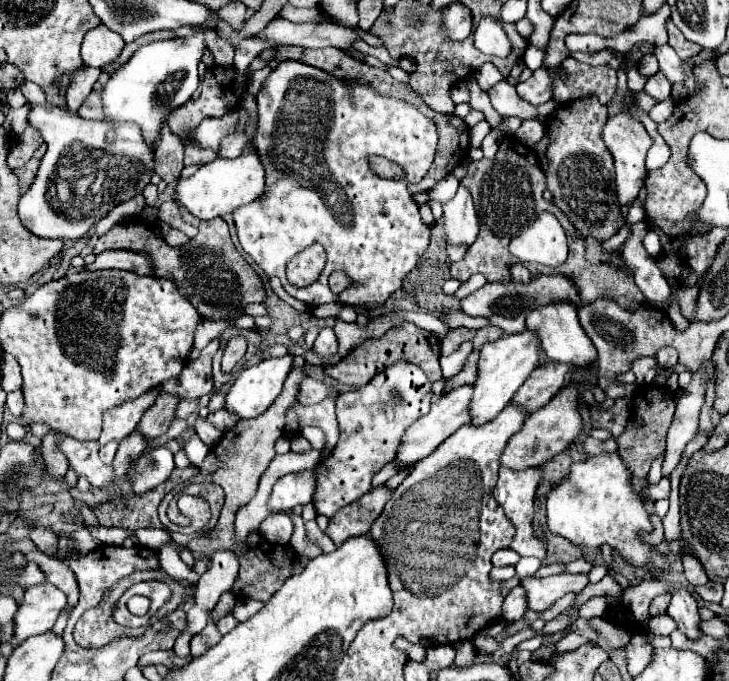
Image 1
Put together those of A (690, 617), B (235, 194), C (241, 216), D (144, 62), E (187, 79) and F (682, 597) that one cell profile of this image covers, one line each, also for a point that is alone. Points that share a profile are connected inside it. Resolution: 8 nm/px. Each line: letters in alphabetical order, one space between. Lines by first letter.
A F
B
C
D E

